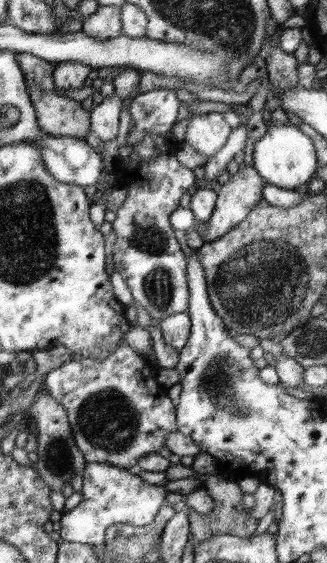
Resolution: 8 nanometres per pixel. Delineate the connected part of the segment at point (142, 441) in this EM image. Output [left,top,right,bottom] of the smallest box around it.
[43,345,179,470]

